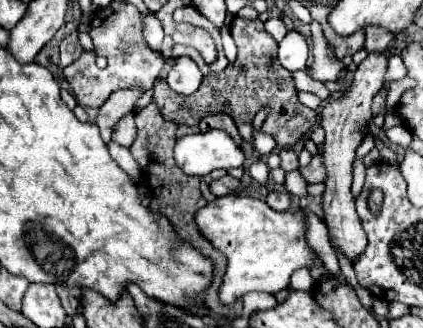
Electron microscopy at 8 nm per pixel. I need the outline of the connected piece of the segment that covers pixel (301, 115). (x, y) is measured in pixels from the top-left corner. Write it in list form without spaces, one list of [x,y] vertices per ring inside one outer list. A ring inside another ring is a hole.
[[[231,25],[231,37],[237,43],[235,63],[227,65],[217,75],[205,75],[201,87],[189,97],[171,91],[167,81],[159,79],[153,85],[153,101],[157,103],[163,119],[175,121],[179,125],[189,125],[189,127],[199,125],[203,115],[225,113],[235,121],[241,137],[251,145],[253,145],[253,117],[263,107],[269,107],[269,115],[263,121],[261,131],[271,135],[279,147],[293,149],[295,143],[301,141],[301,137],[307,131],[311,131],[311,127],[317,123],[317,111],[311,111],[299,103],[297,91],[293,85],[293,75],[277,61],[277,43],[271,39],[271,35],[265,37],[263,33],[263,39],[259,37],[255,45],[253,35],[245,33],[245,39],[243,39],[243,33],[233,31],[233,25]]]

